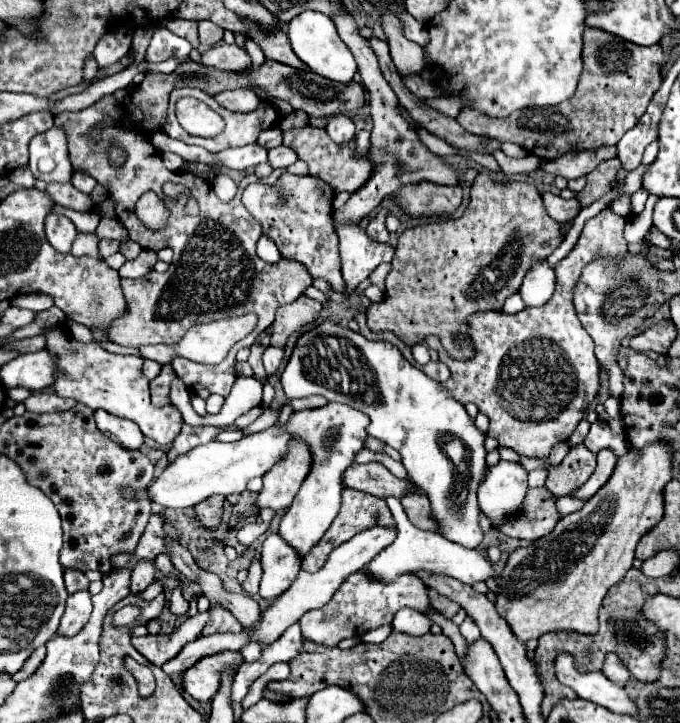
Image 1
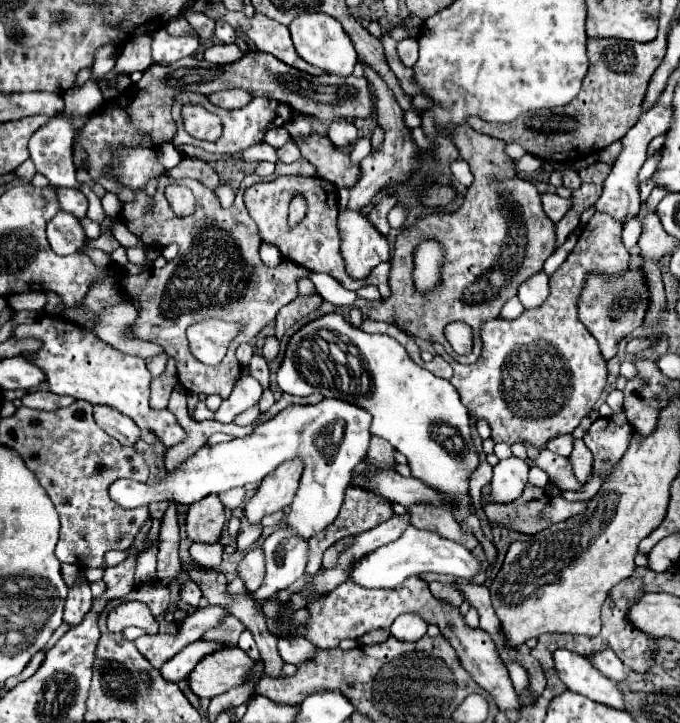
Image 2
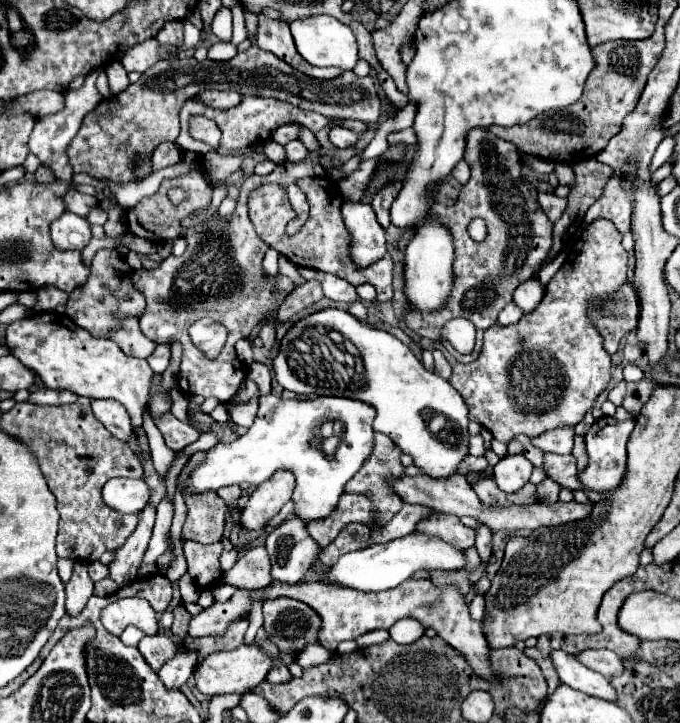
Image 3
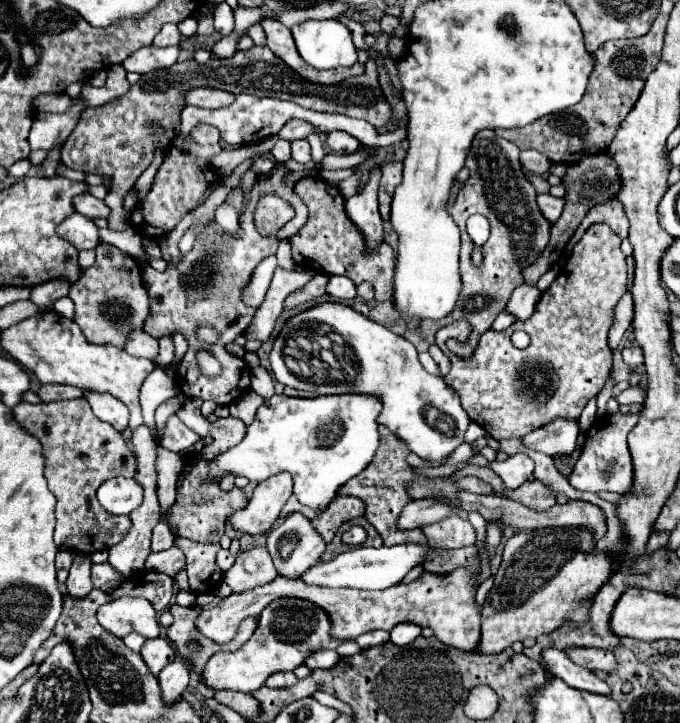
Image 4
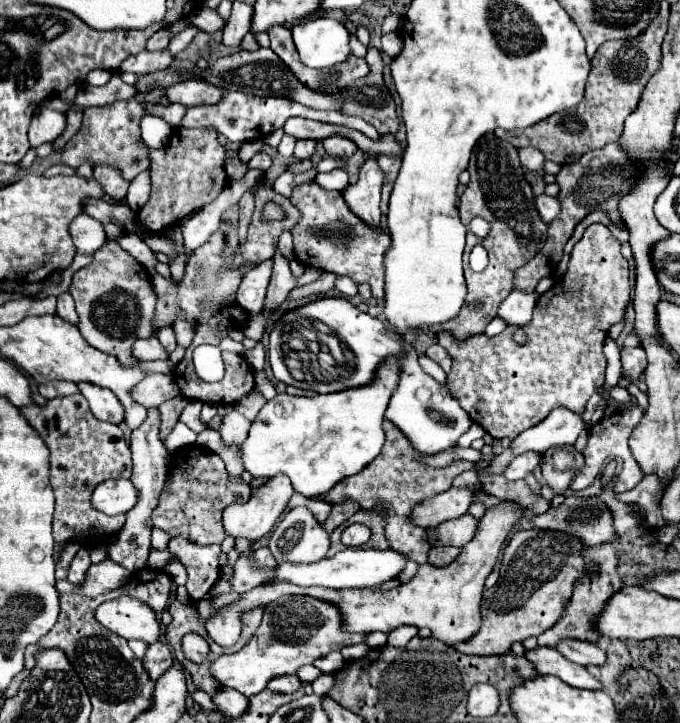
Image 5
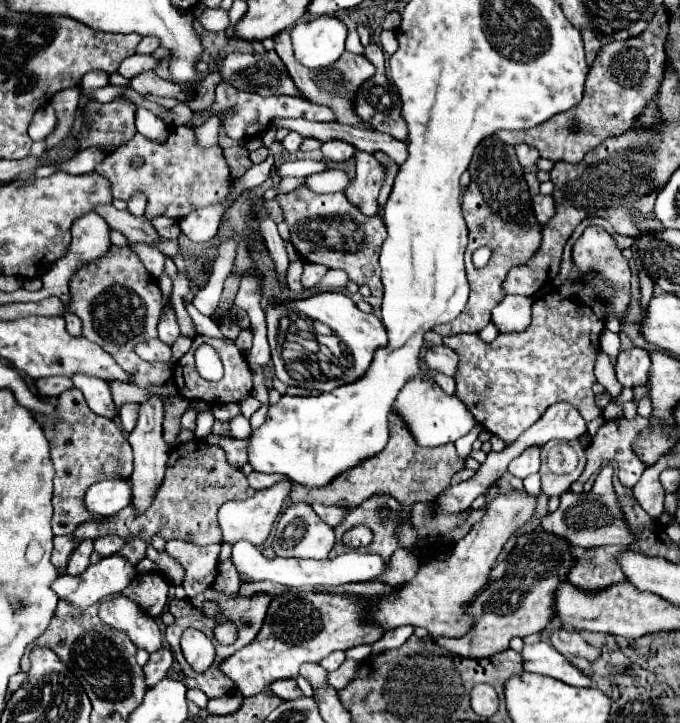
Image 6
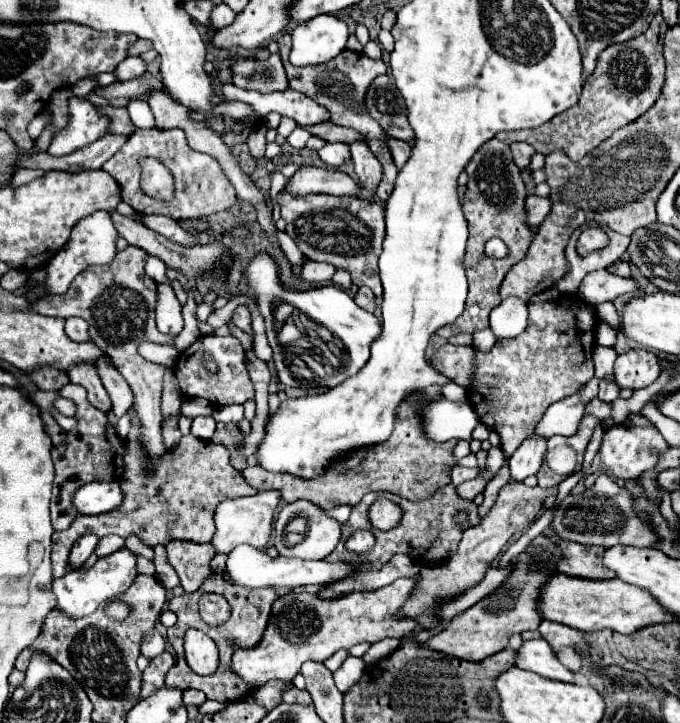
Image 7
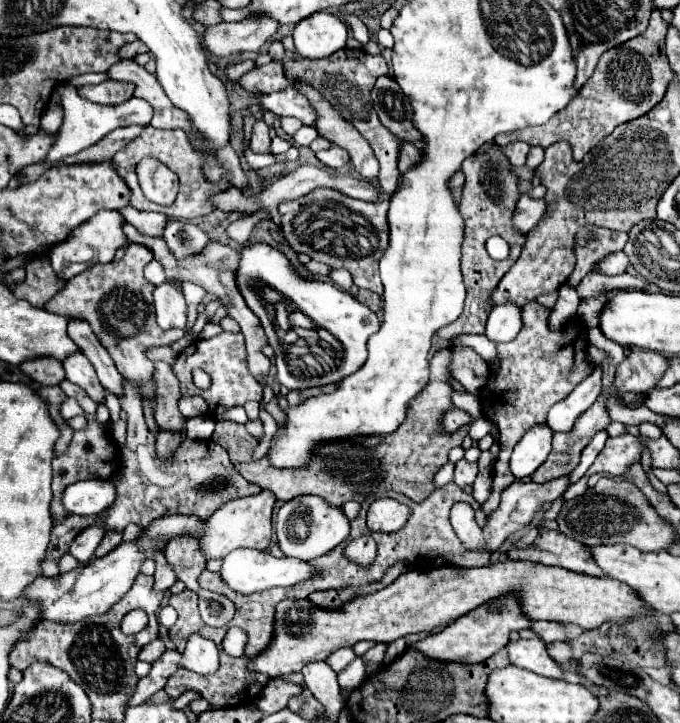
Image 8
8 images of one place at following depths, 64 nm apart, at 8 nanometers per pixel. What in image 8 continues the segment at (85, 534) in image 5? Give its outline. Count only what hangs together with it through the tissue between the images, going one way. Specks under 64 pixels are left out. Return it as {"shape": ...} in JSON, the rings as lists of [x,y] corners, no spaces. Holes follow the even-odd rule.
{"shape":[[[68,380],[62,382],[62,392],[78,400],[78,404],[82,406],[82,410],[86,414],[86,428],[80,430],[80,432],[74,432],[72,442],[68,444],[66,452],[54,454],[54,460],[52,460],[52,468],[54,468],[52,494],[54,494],[54,498],[52,498],[52,504],[50,504],[50,512],[52,512],[52,518],[58,520],[58,522],[62,522],[64,518],[70,516],[70,512],[62,506],[62,494],[70,484],[80,482],[80,480],[110,480],[110,478],[114,478],[112,474],[120,470],[120,446],[114,442],[106,424],[96,418],[98,404],[94,404],[94,400],[90,400],[90,396],[86,396],[84,388],[78,388],[76,384],[72,384]]]}

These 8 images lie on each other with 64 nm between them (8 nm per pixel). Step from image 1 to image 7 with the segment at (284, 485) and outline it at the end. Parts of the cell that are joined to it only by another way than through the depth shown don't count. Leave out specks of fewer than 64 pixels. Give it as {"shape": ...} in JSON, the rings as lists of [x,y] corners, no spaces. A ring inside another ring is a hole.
{"shape":[[[268,490],[268,492],[258,492],[254,496],[248,496],[248,498],[234,498],[234,500],[222,502],[214,516],[216,534],[214,534],[212,546],[216,548],[216,552],[228,554],[238,544],[250,544],[254,548],[264,548],[270,540],[272,520],[274,520],[274,512],[276,512],[280,500],[282,500],[280,492]]]}

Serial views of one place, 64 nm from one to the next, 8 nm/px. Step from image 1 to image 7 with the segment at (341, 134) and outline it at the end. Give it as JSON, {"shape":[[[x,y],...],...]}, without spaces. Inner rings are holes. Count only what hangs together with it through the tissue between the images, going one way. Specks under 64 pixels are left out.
{"shape":[[[334,142],[334,144],[324,144],[320,150],[318,150],[320,158],[332,166],[332,168],[338,168],[342,166],[344,162],[350,160],[350,146],[348,144],[342,144],[342,142]]]}

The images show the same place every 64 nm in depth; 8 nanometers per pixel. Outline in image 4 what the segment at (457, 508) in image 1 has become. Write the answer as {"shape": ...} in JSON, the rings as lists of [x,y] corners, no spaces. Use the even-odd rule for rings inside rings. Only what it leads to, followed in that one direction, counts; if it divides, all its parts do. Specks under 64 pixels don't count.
{"shape":[[[326,302],[306,312],[300,312],[298,320],[296,316],[288,320],[284,330],[274,342],[270,362],[272,362],[274,378],[280,384],[296,390],[306,390],[316,394],[368,394],[380,398],[382,412],[378,424],[386,426],[392,434],[396,434],[410,448],[410,452],[430,462],[430,466],[444,464],[446,458],[460,444],[464,444],[464,432],[470,424],[470,418],[460,406],[458,394],[444,382],[442,376],[432,376],[422,368],[422,364],[418,362],[416,348],[406,338],[368,320],[350,306],[338,302]],[[302,322],[306,324],[324,322],[330,324],[330,328],[338,330],[338,334],[346,340],[344,354],[340,358],[334,358],[332,362],[326,362],[322,360],[320,352],[304,352],[294,336],[294,332],[298,330],[296,326]],[[424,408],[436,408],[438,412],[450,416],[452,432],[444,434],[438,428],[432,428],[424,418]]]}

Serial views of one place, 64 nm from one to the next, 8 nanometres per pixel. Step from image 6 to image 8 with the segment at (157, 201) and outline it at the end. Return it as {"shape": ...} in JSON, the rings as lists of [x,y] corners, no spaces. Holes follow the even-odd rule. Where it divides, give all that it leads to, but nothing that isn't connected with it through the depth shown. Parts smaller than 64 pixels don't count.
{"shape":[[[146,126],[142,130],[142,134],[138,138],[134,138],[130,144],[126,144],[114,158],[112,158],[112,164],[114,164],[114,170],[118,172],[118,176],[122,180],[126,180],[126,186],[130,188],[130,206],[134,206],[136,210],[142,210],[142,212],[160,212],[160,214],[166,214],[168,218],[178,218],[178,220],[190,220],[190,218],[198,218],[198,216],[206,216],[210,214],[214,208],[212,206],[212,194],[218,194],[218,192],[226,192],[230,188],[230,184],[210,184],[210,180],[206,178],[204,174],[204,156],[188,142],[186,134],[182,130],[158,130],[158,128],[152,128],[152,126]],[[144,156],[152,156],[152,158],[158,158],[160,162],[164,162],[172,172],[178,174],[180,178],[180,190],[178,190],[178,198],[172,206],[158,206],[154,202],[150,202],[142,190],[140,190],[140,184],[138,184],[138,176],[136,176],[136,164],[144,158]]]}

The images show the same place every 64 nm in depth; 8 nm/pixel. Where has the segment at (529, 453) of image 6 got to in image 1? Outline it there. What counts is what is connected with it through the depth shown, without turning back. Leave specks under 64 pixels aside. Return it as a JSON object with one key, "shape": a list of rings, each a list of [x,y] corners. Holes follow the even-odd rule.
{"shape":[[[500,460],[496,466],[488,468],[486,480],[478,488],[478,504],[492,528],[498,530],[508,518],[522,514],[528,490],[526,476],[528,472],[514,462]]]}

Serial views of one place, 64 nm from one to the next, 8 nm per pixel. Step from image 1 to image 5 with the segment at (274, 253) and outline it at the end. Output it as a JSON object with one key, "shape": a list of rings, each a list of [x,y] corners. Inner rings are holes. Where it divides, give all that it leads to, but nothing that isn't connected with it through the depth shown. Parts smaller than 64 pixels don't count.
{"shape":[[[272,260],[260,262],[256,268],[248,270],[240,288],[238,288],[238,304],[252,316],[262,310],[266,286],[272,274]]]}

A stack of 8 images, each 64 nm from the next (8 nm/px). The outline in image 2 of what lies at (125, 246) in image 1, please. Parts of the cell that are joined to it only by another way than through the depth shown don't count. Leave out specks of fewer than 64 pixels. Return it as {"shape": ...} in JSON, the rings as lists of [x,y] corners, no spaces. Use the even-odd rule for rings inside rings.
{"shape":[[[141,246],[126,248],[126,252],[129,262],[140,266],[152,265],[152,263],[147,260],[145,252],[142,250]]]}

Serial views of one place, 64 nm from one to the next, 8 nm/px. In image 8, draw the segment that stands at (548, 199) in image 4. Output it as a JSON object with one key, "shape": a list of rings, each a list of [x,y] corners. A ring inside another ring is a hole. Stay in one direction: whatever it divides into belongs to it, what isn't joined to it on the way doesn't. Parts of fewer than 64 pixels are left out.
{"shape":[[[522,194],[518,200],[516,214],[514,214],[514,226],[522,232],[530,232],[534,228],[534,224],[540,222],[544,212],[546,212],[544,200],[534,200],[534,198]]]}

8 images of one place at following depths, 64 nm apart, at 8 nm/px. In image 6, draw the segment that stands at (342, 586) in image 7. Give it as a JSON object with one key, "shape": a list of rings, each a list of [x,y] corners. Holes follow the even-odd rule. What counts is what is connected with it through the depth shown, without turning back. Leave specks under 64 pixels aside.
{"shape":[[[398,548],[392,558],[390,558],[390,572],[386,576],[382,576],[382,582],[398,588],[406,582],[410,582],[416,572],[418,572],[418,566],[420,566],[420,560],[410,556],[410,552]]]}

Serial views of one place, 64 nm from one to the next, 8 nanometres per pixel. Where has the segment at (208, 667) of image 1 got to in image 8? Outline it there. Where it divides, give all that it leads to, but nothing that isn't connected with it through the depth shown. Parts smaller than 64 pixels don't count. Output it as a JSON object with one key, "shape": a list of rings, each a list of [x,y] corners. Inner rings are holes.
{"shape":[[[506,560],[502,564],[466,570],[452,566],[430,572],[410,570],[390,586],[366,596],[356,596],[344,606],[332,610],[314,606],[308,598],[278,602],[272,640],[258,656],[248,660],[248,670],[270,678],[288,676],[292,672],[300,672],[306,662],[326,660],[338,648],[354,646],[360,640],[388,644],[408,634],[432,632],[436,626],[448,626],[480,604],[508,592],[516,592],[520,596],[522,610],[532,620],[576,624],[582,630],[600,628],[604,622],[620,626],[634,616],[646,616],[650,610],[632,588],[614,578],[576,574],[556,566],[532,564],[528,560]]]}

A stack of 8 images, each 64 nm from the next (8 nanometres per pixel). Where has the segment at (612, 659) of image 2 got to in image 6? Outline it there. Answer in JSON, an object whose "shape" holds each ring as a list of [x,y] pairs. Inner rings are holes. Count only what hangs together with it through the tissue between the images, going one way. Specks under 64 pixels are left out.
{"shape":[[[550,622],[544,632],[554,632],[554,636],[550,636],[548,642],[550,642],[560,654],[564,654],[566,658],[582,656],[582,658],[586,658],[588,662],[594,662],[594,660],[600,658],[600,654],[602,654],[600,648],[590,646],[578,632],[568,632],[568,630],[564,630],[558,622]]]}

